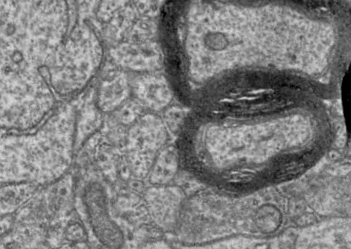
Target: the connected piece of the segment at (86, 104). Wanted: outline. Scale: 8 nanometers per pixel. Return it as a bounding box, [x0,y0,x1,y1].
[73,85,105,155]

